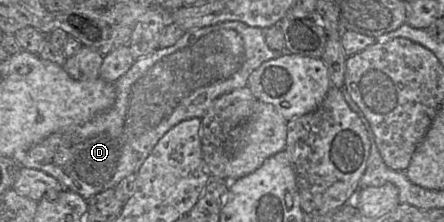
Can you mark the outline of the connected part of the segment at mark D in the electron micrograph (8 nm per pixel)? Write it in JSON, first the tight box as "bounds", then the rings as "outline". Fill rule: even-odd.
{"bounds":[19,21,291,200],"outline":[[[226,21],[212,26],[203,28],[195,28],[187,30],[177,40],[177,42],[167,48],[158,48],[147,56],[135,60],[129,70],[118,78],[114,83],[116,98],[113,106],[97,115],[92,119],[80,126],[70,126],[59,132],[53,133],[46,137],[42,142],[32,147],[24,156],[22,161],[19,161],[20,167],[33,168],[41,170],[48,175],[51,175],[58,180],[64,189],[75,192],[88,200],[92,196],[103,192],[107,189],[115,188],[119,182],[130,174],[136,174],[149,156],[157,142],[161,137],[173,126],[179,122],[191,118],[201,118],[211,103],[223,94],[229,93],[235,89],[243,88],[248,84],[250,74],[256,70],[260,65],[268,60],[278,58],[284,54],[291,54],[286,52],[285,47],[283,50],[272,50],[268,47],[265,41],[265,29],[259,27],[251,27],[239,21]]]}

